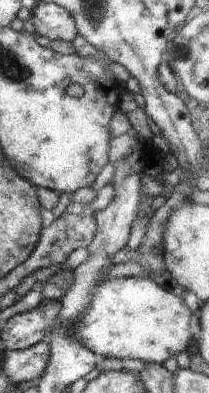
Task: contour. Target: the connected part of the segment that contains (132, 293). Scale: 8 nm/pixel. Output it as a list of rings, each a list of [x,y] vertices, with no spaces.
[[[133,277],[133,278],[108,278],[103,279],[95,287],[95,292],[92,297],[91,303],[87,311],[85,311],[84,317],[81,317],[81,320],[78,324],[78,331],[76,336],[80,338],[81,343],[87,347],[87,349],[93,350],[93,353],[100,355],[100,357],[117,357],[117,359],[139,359],[140,361],[147,363],[161,363],[167,361],[170,357],[173,357],[179,354],[181,351],[186,351],[187,346],[189,345],[189,339],[192,338],[191,331],[191,315],[193,312],[185,305],[181,297],[177,297],[174,293],[169,292],[167,289],[163,289],[160,285],[157,285],[151,279],[145,277]]]

